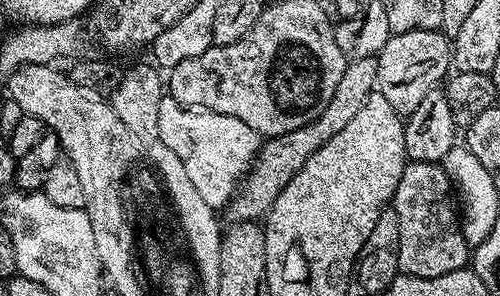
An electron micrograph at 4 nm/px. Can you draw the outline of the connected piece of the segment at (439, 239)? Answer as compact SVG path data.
M407 161L392 203L400 224L398 269L401 273L421 278L444 276L444 272L456 272L471 261L472 250L462 235L462 222L455 202L445 165Z

